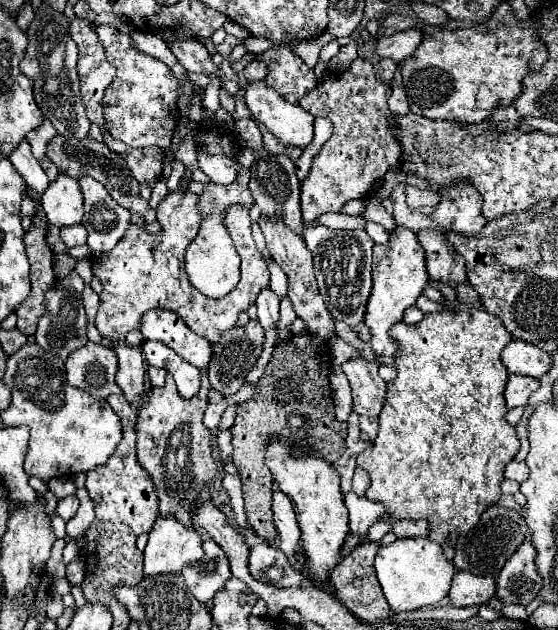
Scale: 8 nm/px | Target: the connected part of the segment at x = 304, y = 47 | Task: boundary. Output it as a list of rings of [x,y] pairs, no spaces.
[[[326,31],[326,33],[318,35],[316,39],[300,41],[298,45],[294,45],[294,47],[292,47],[292,53],[294,53],[296,57],[300,57],[308,67],[314,67],[314,65],[318,63],[320,47],[322,47],[322,45],[326,45],[326,43],[330,43],[332,39],[334,39],[334,37],[332,37],[332,35],[328,35],[328,31]]]

